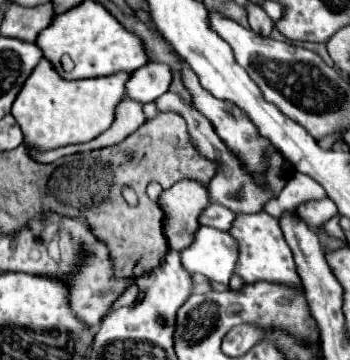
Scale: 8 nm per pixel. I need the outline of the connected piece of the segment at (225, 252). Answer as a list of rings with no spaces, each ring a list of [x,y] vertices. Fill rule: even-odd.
[[[201,226],[191,248],[181,252],[181,260],[191,274],[205,274],[219,284],[229,284],[237,258],[237,240],[229,232],[211,226]]]

